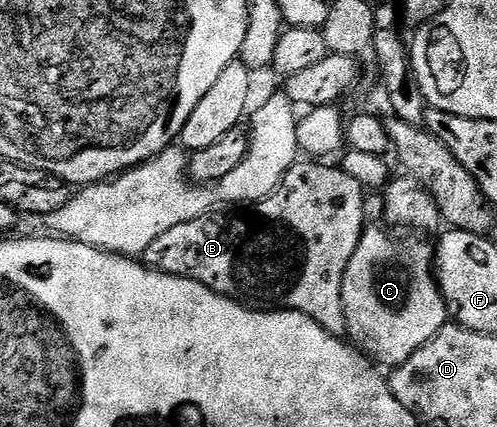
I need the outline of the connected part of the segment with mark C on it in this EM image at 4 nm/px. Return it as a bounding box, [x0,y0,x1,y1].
[341,225,449,369]

